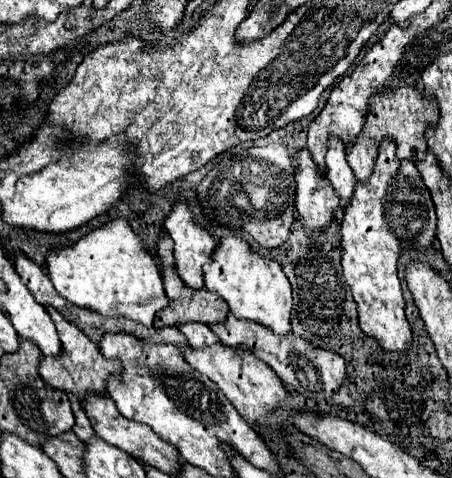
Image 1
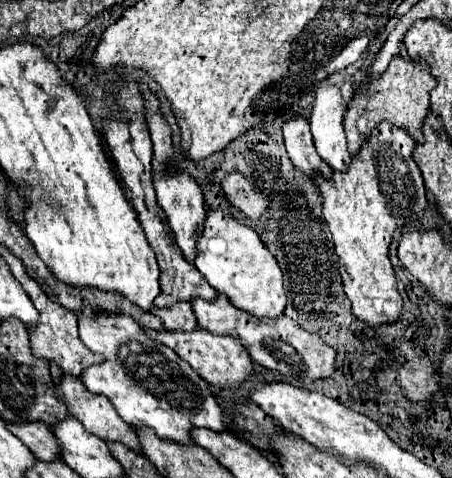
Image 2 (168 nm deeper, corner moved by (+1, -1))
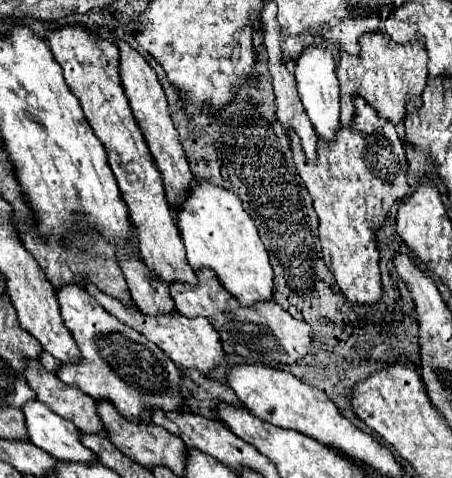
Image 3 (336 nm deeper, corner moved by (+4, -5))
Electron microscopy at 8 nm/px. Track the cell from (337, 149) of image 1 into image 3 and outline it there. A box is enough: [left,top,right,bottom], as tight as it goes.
[295,45,341,143]

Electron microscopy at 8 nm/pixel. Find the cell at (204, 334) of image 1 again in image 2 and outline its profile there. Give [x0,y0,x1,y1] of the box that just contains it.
[150,301,196,331]

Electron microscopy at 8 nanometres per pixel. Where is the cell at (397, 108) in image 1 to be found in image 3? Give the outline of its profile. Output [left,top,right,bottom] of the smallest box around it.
[337,33,427,127]

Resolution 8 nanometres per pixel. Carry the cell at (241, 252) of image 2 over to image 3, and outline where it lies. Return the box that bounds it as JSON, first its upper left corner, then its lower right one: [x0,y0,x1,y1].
[177,181,275,307]

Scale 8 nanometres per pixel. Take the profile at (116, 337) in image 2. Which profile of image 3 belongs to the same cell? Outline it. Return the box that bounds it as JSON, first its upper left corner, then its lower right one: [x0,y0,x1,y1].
[57,285,185,423]

